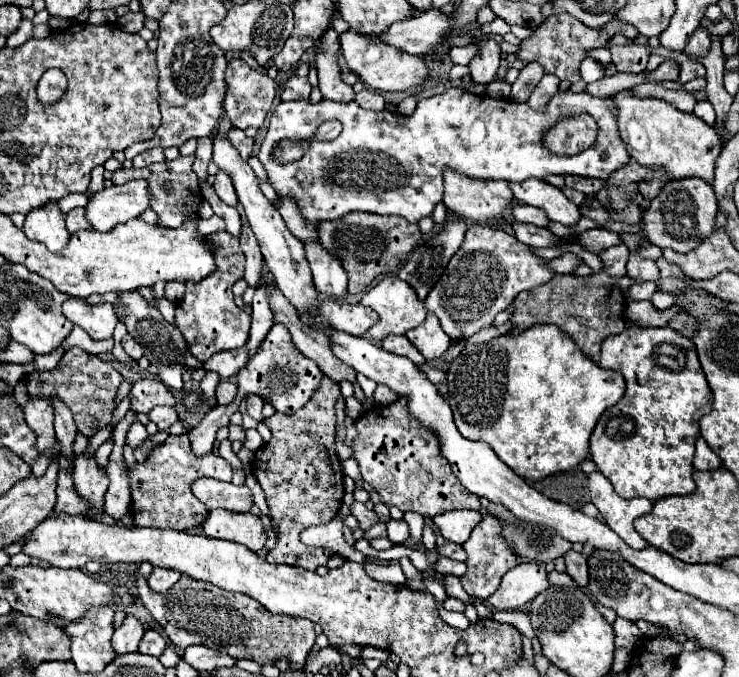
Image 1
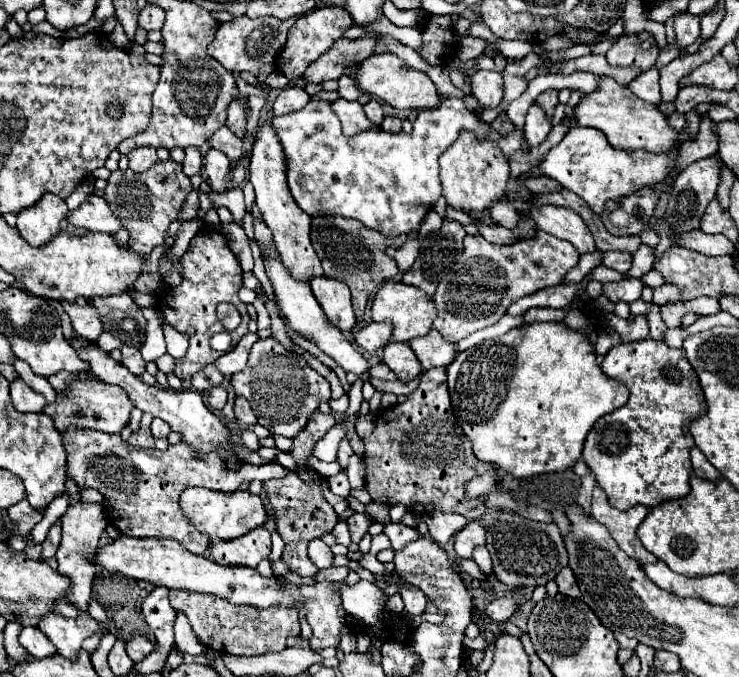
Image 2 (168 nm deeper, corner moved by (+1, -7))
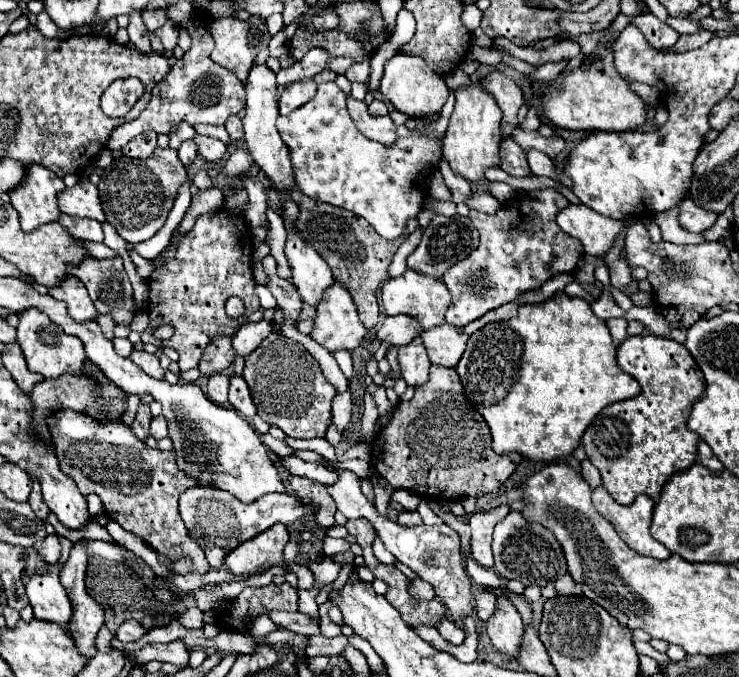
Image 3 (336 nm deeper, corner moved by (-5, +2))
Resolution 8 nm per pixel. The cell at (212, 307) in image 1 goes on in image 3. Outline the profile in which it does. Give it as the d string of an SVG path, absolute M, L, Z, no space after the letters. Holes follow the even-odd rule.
M224 209L200 215L192 231L176 239L172 237L172 241L178 243L176 257L166 263L160 263L160 257L156 257L156 269L148 279L150 325L142 333L142 341L176 349L180 355L178 365L182 371L186 371L198 367L212 337L234 337L236 331L246 323L246 317L260 309L260 301L254 293L256 281L250 269L252 239L242 217L232 217ZM230 295L240 297L246 305L246 313L238 319L230 319L224 311L224 303ZM160 325L174 327L172 339L162 341L154 337L154 331Z

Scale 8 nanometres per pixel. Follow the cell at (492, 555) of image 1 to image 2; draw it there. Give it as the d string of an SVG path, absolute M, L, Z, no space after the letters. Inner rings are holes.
M480 546L480 548L476 548L474 550L474 562L480 566L480 570L488 576L488 574L492 574L492 564L490 564L490 554L488 554L488 550L484 548L484 546Z

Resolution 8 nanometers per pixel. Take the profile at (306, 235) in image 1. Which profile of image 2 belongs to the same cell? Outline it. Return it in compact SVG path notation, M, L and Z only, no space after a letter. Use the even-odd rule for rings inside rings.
M270 120L262 122L256 132L256 140L250 152L248 172L250 172L250 182L256 190L256 206L260 208L266 226L270 226L274 234L274 244L276 244L276 250L282 262L286 262L286 270L290 270L290 274L294 274L298 282L300 280L310 282L312 278L322 276L320 260L310 244L310 220L312 218L294 202L290 188L286 186L286 156L284 156L284 150L278 142L278 136Z

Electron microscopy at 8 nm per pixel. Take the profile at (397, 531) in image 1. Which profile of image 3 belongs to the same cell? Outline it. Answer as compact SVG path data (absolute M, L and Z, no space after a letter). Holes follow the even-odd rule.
M404 511L404 513L398 515L398 523L406 525L406 527L412 527L412 525L420 525L422 517L418 515L418 511Z

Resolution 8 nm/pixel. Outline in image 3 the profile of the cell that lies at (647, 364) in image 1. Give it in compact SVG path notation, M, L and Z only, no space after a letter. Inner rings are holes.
M658 335L628 337L620 343L616 361L622 371L626 371L640 383L642 391L632 399L618 401L614 405L604 407L586 429L582 437L582 447L586 449L586 455L592 461L592 465L600 469L602 485L620 505L630 505L642 493L650 495L656 501L664 483L674 473L686 471L696 463L696 447L700 437L692 433L686 427L686 423L688 423L692 405L702 397L706 385L702 379L702 371L696 365L690 351L682 343L668 337L658 337Z

